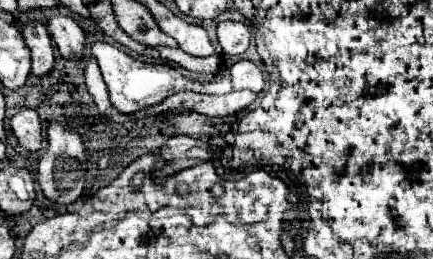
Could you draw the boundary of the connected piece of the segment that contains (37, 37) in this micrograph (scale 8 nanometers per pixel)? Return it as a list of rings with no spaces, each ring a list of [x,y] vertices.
[[[27,21],[19,29],[31,51],[31,73],[37,77],[47,75],[53,67],[53,47],[45,25],[41,21]]]

